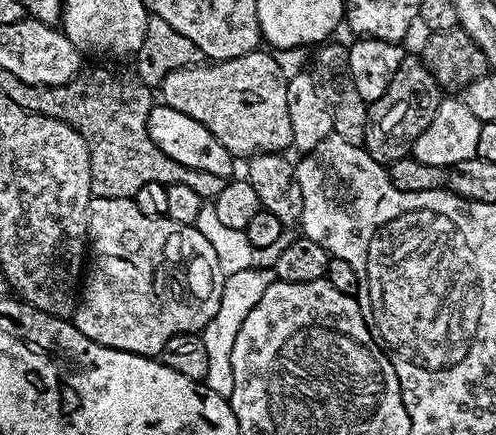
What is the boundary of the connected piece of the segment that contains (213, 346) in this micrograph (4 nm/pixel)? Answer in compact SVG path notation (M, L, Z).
M274 267L246 268L246 270L226 275L219 310L216 311L211 322L206 324L203 331L207 348L207 374L203 382L211 390L215 390L215 394L226 398L231 394L233 389L231 350L235 346L235 337L239 334L239 326L243 326L243 318L247 318L247 314L251 314L255 302L259 302L259 298L263 298L267 286L275 283L275 279Z

